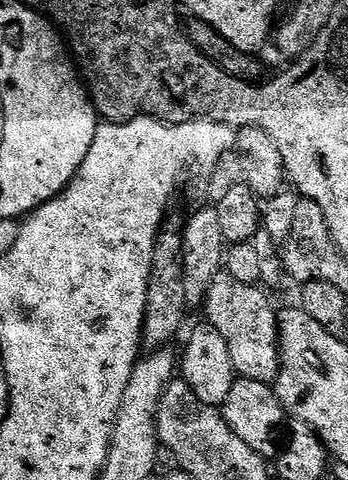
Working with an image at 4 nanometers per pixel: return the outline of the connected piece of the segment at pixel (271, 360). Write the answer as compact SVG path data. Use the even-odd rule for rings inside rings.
M220 274L207 289L205 320L221 330L221 338L229 342L229 354L240 377L271 384L279 376L279 317L265 293L262 287L242 284L228 274Z

